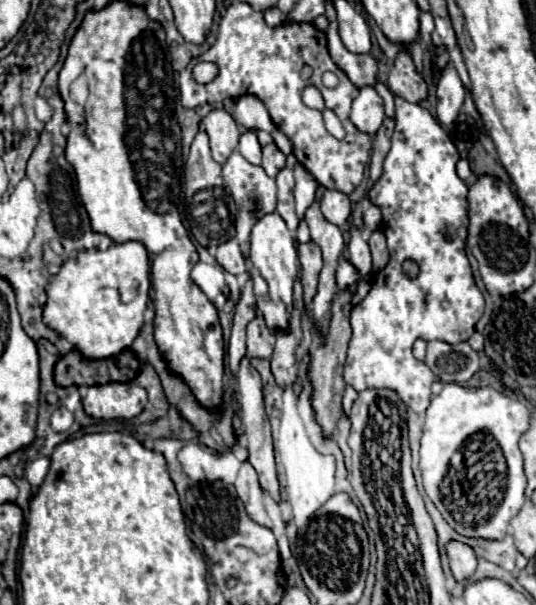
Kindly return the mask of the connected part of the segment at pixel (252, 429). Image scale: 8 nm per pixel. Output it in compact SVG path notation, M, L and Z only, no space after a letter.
M245 355L241 359L239 371L237 371L237 395L239 395L239 407L241 407L241 419L243 419L243 429L247 437L247 449L249 449L249 463L255 467L259 475L261 487L273 497L275 503L279 503L279 481L275 473L275 457L273 457L273 441L271 441L271 425L265 415L265 405L263 405L263 395L261 395L261 377L259 373L251 367L249 357Z

